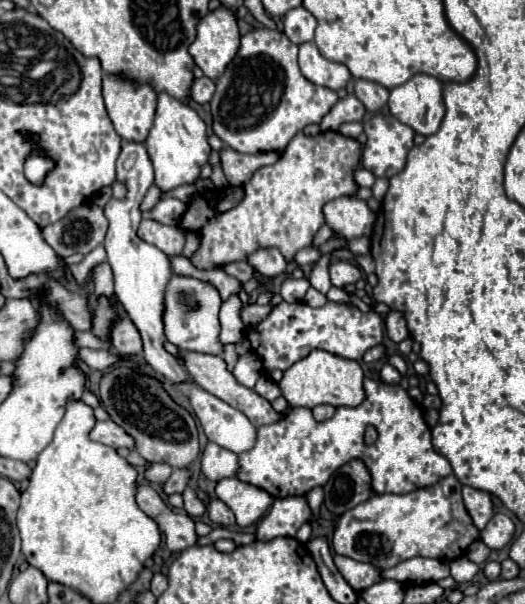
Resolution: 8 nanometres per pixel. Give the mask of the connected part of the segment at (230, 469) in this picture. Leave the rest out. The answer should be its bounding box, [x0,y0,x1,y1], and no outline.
[201,442,237,480]

